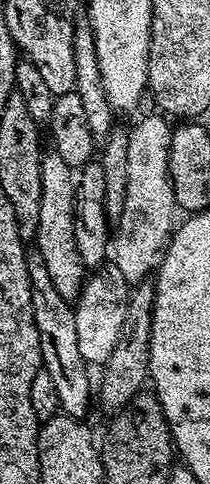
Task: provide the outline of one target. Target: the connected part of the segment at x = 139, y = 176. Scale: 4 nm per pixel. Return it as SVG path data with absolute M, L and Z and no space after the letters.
M155 114L142 118L129 128L126 195L122 213L116 218L110 247L113 263L130 285L143 282L153 272L174 229L172 221L176 206L168 173L173 128L163 114Z

